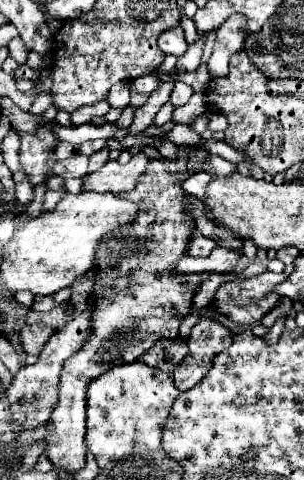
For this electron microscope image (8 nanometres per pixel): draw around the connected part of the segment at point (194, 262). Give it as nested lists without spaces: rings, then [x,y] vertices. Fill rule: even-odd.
[[[215,247],[207,259],[183,257],[179,263],[179,271],[185,273],[231,273],[237,267],[237,259],[241,253],[225,247]]]

